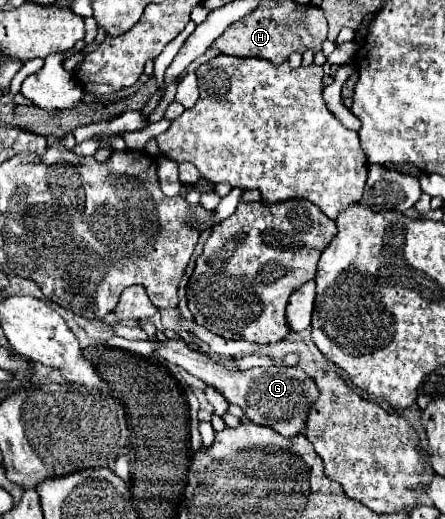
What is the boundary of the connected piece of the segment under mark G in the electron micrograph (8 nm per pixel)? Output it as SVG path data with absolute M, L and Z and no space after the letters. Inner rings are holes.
M164 340L158 342L154 354L162 362L172 362L184 368L188 374L204 380L210 386L216 386L230 404L238 404L246 418L276 430L284 438L292 438L296 434L304 434L304 418L308 414L308 406L316 402L316 384L296 366L272 366L272 368L250 368L250 370L228 370L226 366L214 362L204 352L194 352L182 340Z

